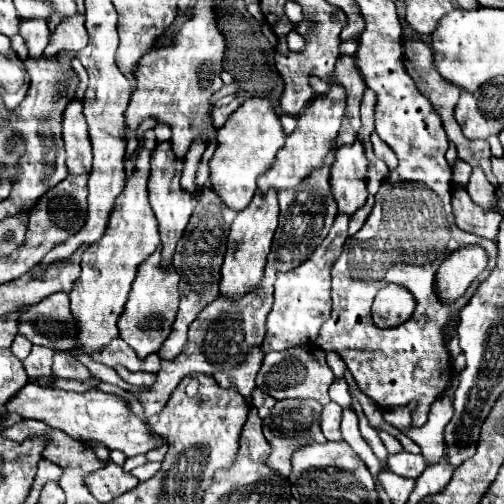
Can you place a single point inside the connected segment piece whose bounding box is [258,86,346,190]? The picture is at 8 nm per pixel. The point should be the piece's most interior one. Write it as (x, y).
(315, 136)

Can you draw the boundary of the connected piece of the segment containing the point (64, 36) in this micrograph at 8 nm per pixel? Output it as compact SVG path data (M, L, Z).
M76 14L72 18L66 18L64 24L50 36L50 42L44 52L49 56L58 50L72 50L78 52L88 44L86 28L84 28L84 14Z

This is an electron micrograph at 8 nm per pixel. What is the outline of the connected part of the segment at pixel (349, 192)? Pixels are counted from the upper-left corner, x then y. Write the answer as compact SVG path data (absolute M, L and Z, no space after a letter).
M360 140L336 150L334 164L330 166L330 192L338 206L338 214L346 212L352 216L358 208L362 208L368 198L366 172L368 158Z

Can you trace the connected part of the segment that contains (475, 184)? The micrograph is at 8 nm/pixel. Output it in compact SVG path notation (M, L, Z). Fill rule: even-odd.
M474 168L474 170L472 170L470 182L468 182L466 190L468 190L470 198L472 198L476 204L480 204L480 206L484 206L484 208L490 208L490 206L494 204L494 186L486 180L482 168Z

